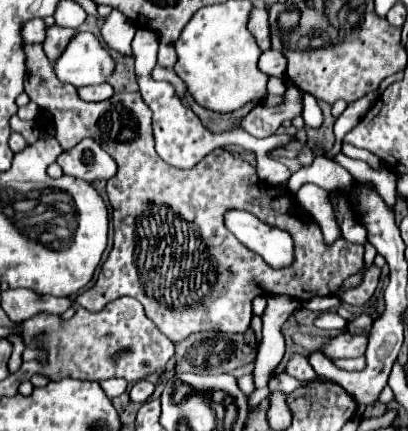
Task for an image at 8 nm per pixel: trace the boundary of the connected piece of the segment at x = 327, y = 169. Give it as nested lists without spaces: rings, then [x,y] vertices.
[[[319,156],[319,158],[313,160],[311,166],[301,168],[299,172],[295,172],[289,178],[287,190],[291,190],[291,194],[295,194],[307,182],[317,184],[317,186],[331,186],[331,190],[349,192],[355,180],[353,180],[353,176],[341,164]]]

